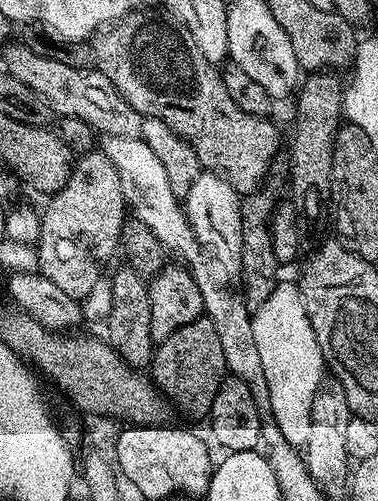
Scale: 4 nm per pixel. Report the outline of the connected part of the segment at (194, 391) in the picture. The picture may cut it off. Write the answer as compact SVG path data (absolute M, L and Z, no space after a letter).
M200 316L180 327L180 331L172 331L168 339L157 342L148 373L158 392L177 412L179 409L186 417L209 418L212 399L216 399L216 391L228 373L220 338L209 317Z

